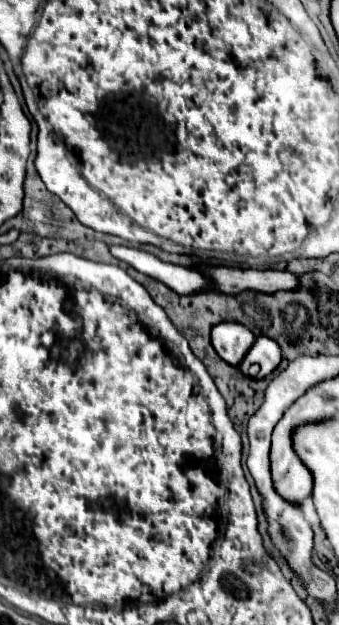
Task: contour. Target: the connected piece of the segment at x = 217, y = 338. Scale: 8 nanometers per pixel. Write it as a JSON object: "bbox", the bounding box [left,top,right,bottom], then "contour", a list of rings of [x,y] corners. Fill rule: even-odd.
{"bbox":[212,323,254,367],"contour":[[[218,323],[212,329],[212,345],[220,359],[228,365],[236,367],[242,363],[244,355],[250,351],[254,343],[254,335],[238,323]]]}

